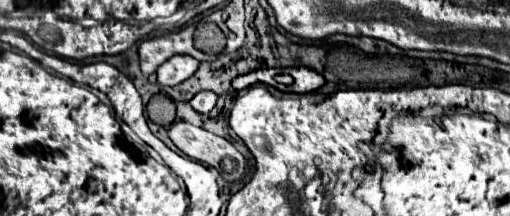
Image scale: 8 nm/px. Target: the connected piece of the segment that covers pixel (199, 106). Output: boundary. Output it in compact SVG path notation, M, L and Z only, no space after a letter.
M202 90L202 92L198 92L198 94L190 100L190 106L192 106L196 112L206 114L206 112L210 112L210 110L214 108L216 100L218 100L218 96L216 96L214 92L210 92L210 90Z

